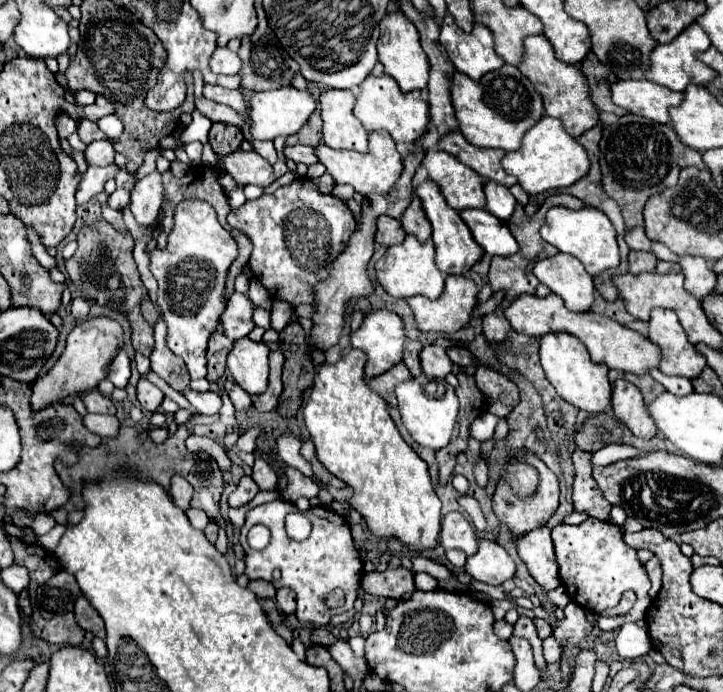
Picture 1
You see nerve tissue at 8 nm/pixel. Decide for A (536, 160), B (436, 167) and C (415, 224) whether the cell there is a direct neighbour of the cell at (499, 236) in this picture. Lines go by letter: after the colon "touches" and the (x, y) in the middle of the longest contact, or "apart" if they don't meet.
A: apart
B: touches (471, 208)
C: apart

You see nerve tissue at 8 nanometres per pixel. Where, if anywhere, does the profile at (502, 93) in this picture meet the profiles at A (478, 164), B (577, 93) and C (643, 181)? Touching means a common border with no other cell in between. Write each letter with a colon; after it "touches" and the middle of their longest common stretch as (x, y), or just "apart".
A: touches (479, 146)
B: touches (533, 87)
C: apart

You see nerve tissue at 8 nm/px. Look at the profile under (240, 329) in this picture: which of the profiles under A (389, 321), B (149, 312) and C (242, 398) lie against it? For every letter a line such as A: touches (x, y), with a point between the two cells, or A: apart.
A: apart
B: apart
C: apart

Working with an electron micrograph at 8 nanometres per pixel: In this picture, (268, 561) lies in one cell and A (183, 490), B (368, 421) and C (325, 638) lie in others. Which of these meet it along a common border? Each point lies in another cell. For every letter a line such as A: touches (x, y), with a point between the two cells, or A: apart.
A: apart
B: touches (336, 512)
C: touches (319, 626)

